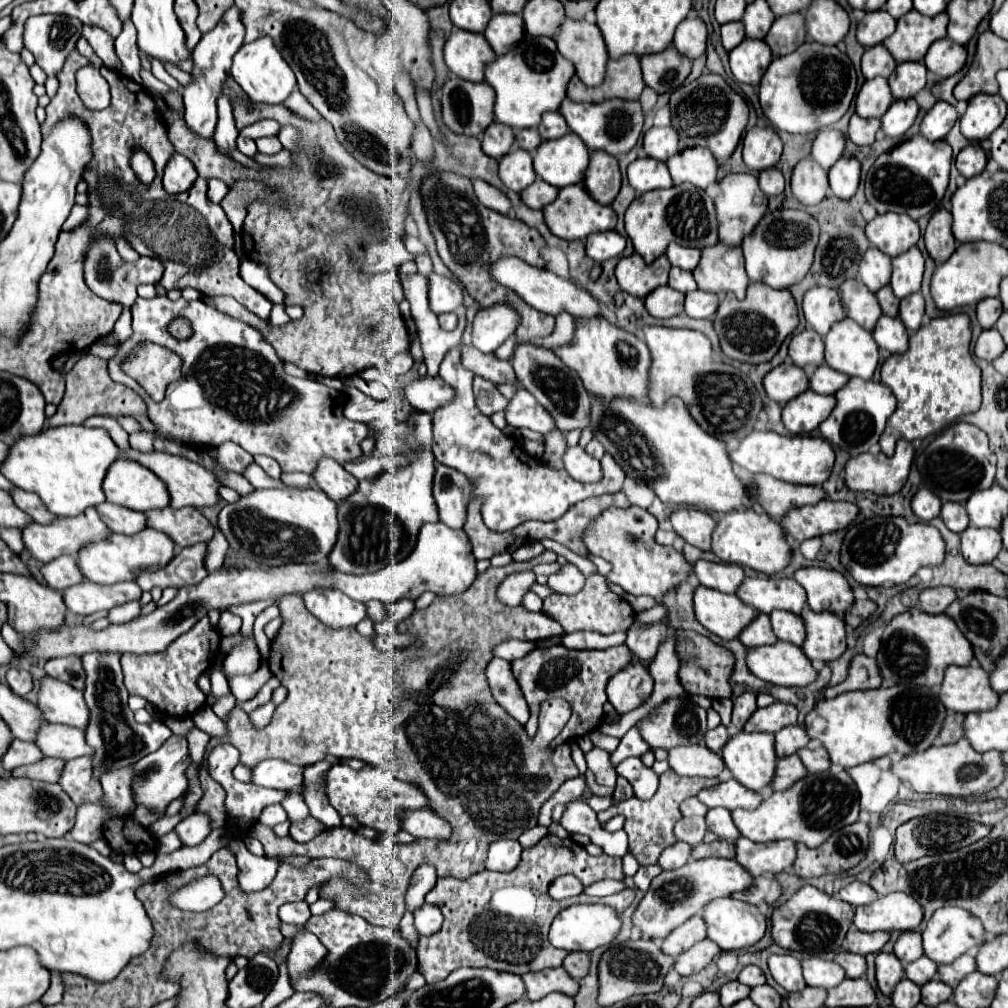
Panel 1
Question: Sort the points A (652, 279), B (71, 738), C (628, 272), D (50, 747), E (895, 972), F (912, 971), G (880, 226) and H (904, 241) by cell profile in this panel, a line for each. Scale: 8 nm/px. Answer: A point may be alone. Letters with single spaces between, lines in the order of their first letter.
A C
B D
E
F
G H

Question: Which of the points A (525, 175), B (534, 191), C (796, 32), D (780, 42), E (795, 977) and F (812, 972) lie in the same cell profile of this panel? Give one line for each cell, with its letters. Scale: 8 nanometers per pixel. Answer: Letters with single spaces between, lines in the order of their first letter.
A
B
C D
E
F

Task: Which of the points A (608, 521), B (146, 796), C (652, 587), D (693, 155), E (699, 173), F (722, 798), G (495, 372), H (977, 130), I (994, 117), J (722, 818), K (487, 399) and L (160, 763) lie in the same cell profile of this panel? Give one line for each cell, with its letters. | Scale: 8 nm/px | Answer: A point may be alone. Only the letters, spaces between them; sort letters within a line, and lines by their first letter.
A C
B L
D E
F
G
H I
J
K

